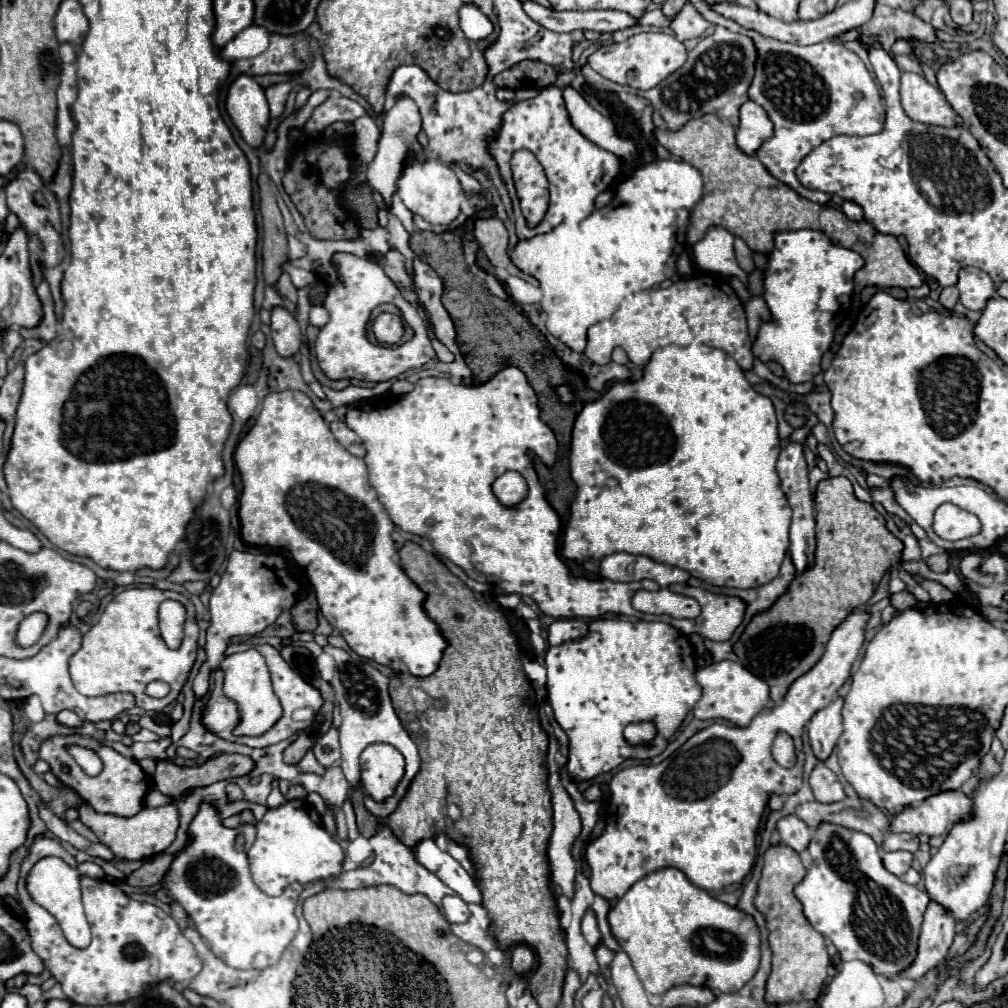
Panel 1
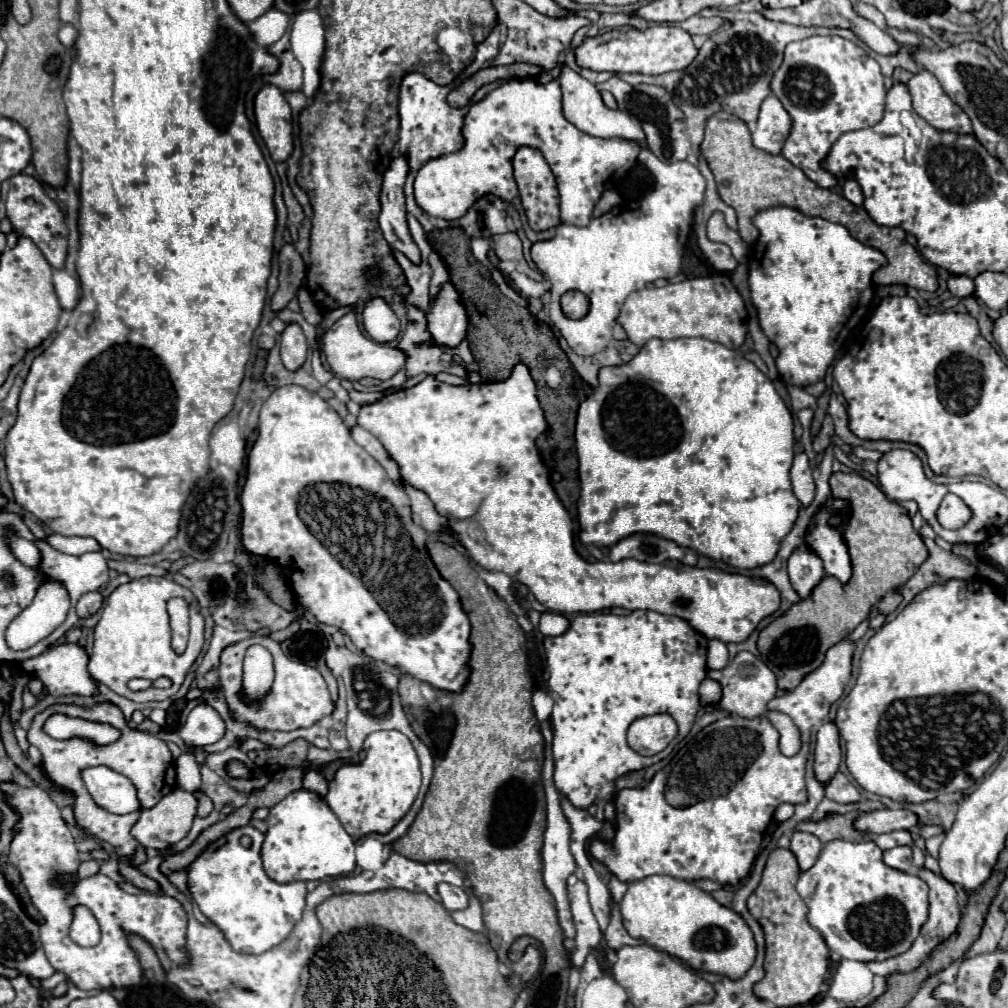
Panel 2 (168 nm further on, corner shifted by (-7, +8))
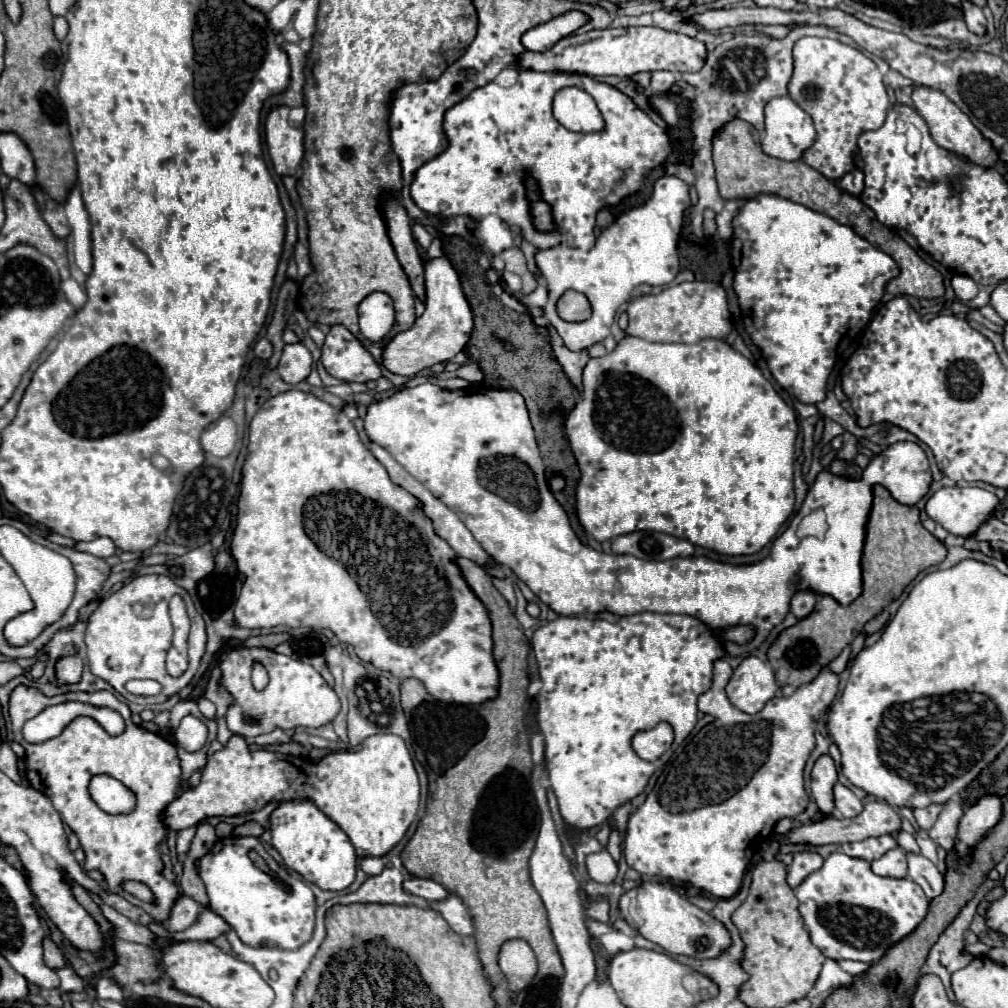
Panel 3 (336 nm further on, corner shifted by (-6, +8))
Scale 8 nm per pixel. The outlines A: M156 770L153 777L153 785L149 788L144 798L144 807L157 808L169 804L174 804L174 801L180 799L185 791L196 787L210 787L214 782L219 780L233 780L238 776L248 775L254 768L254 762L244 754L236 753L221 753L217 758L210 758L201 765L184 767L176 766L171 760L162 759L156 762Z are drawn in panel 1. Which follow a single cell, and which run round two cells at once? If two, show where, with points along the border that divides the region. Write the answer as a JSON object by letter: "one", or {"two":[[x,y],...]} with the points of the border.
{"A":{"two":[[153,784],[164,793],[174,800]]}}

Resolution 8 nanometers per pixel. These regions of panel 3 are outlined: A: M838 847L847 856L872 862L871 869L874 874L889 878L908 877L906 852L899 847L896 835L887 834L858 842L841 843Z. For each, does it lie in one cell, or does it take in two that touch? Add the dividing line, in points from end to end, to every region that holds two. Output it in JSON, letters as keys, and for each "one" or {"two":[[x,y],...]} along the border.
{"A":{"two":[[898,847],[893,847],[871,861]]}}

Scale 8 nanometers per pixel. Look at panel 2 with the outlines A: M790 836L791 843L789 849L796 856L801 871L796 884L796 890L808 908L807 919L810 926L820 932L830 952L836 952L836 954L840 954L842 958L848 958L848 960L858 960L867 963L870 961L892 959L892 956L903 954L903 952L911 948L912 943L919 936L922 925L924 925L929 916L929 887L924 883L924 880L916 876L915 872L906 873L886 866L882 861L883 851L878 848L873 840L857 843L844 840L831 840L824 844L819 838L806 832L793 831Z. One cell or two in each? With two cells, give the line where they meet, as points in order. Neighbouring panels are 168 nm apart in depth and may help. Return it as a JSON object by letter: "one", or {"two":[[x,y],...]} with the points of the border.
{"A":{"two":[[825,844],[815,862],[801,872]]}}

